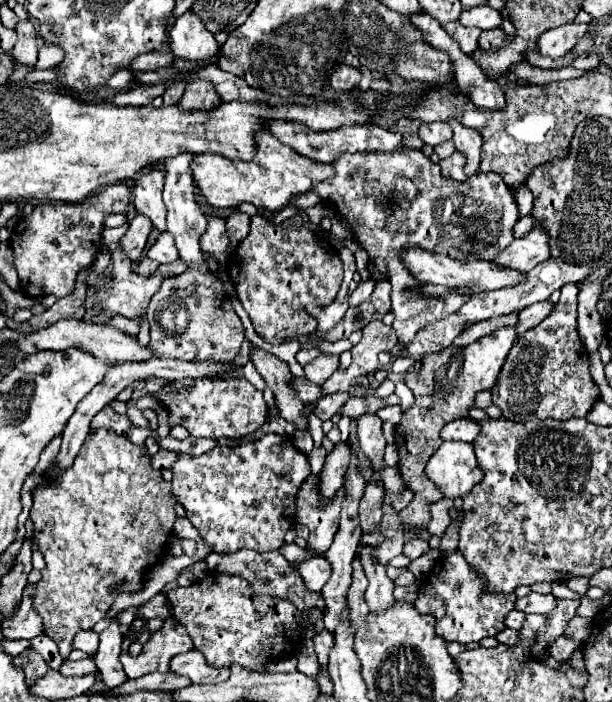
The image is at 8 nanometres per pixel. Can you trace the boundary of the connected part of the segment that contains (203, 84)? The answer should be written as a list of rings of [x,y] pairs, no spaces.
[[[193,80],[193,82],[187,82],[187,88],[185,88],[185,94],[183,98],[179,100],[179,108],[185,108],[185,110],[209,110],[213,106],[217,106],[221,100],[219,100],[219,94],[215,92],[215,86],[207,80]]]

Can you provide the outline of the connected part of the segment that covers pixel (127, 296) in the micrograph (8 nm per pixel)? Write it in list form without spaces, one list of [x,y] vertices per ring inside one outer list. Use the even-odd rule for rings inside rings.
[[[119,244],[119,248],[115,248],[115,250],[111,252],[111,260],[113,260],[113,272],[111,272],[107,284],[97,292],[97,302],[99,302],[101,308],[105,308],[105,310],[109,310],[109,312],[115,312],[115,314],[121,314],[121,316],[129,319],[145,315],[151,297],[155,294],[155,290],[159,290],[165,276],[175,276],[175,274],[181,274],[183,270],[187,270],[187,264],[183,264],[181,260],[175,260],[173,264],[169,264],[169,268],[161,266],[161,268],[159,268],[153,276],[149,276],[149,278],[137,276],[137,274],[133,272],[131,260],[129,260],[129,256],[123,252],[123,246],[121,246],[121,244]]]

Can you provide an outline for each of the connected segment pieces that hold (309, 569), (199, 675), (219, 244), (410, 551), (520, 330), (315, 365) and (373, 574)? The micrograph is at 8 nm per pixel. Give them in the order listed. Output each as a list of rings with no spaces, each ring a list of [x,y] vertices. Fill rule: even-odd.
[[[315,556],[299,564],[299,574],[309,592],[321,592],[323,584],[327,584],[331,576],[331,566],[323,556]]]
[[[191,650],[187,654],[179,654],[171,660],[171,672],[191,678],[193,684],[215,684],[227,680],[231,674],[229,668],[215,668],[207,664],[205,656],[199,650]]]
[[[211,218],[207,224],[207,232],[203,232],[201,236],[201,248],[203,252],[215,256],[219,262],[227,262],[227,248],[229,248],[229,240],[227,240],[227,232],[225,232],[225,218]]]
[[[413,538],[413,540],[405,542],[405,546],[403,546],[403,554],[405,554],[407,558],[411,558],[411,560],[419,558],[419,556],[425,554],[427,550],[429,550],[429,544],[427,544],[423,538]]]
[[[543,300],[543,302],[531,304],[523,312],[519,312],[519,324],[515,326],[517,336],[523,336],[527,330],[535,328],[545,316],[551,314],[551,310],[553,310],[553,302],[551,300]]]
[[[321,354],[305,366],[305,376],[313,384],[323,384],[339,368],[339,356]]]
[[[377,544],[367,546],[365,550],[361,550],[359,558],[361,558],[363,572],[365,572],[367,580],[369,580],[369,586],[367,586],[367,592],[365,592],[365,602],[367,602],[369,610],[381,612],[381,610],[387,610],[393,604],[393,600],[395,600],[393,598],[395,584],[385,574],[385,566],[375,560],[375,554],[371,554],[375,546]]]

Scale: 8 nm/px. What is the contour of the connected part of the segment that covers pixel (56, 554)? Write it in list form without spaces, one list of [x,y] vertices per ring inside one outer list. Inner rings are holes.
[[[99,428],[87,436],[73,466],[61,472],[49,466],[41,478],[47,480],[47,484],[31,490],[31,520],[35,524],[35,548],[43,552],[47,566],[41,570],[33,608],[43,616],[43,632],[57,642],[59,654],[67,658],[73,650],[73,636],[79,630],[91,630],[95,622],[103,620],[113,604],[115,594],[111,594],[109,586],[125,580],[125,592],[139,592],[143,588],[143,572],[167,554],[165,544],[173,534],[173,506],[177,500],[171,492],[171,484],[161,478],[161,472],[153,470],[147,448],[135,446],[125,436],[107,432],[107,428]]]

